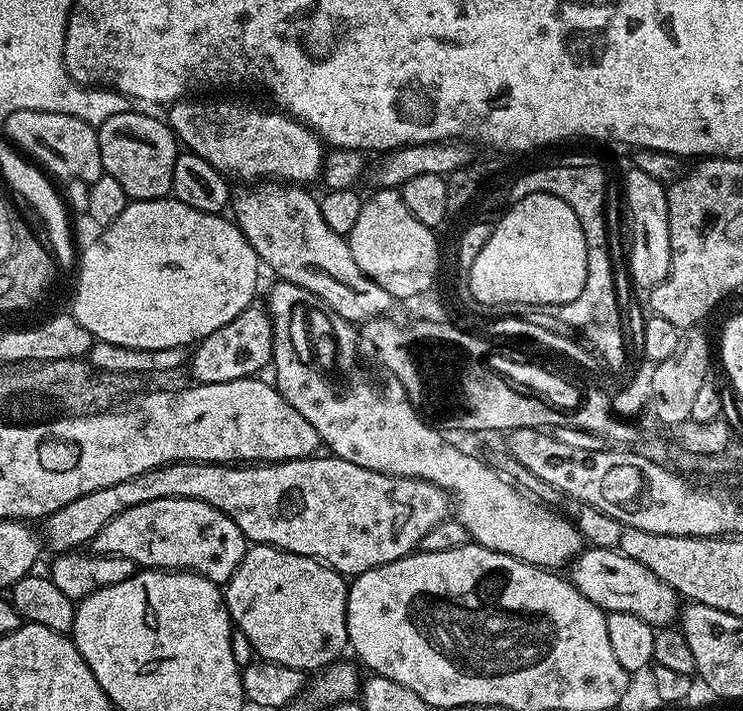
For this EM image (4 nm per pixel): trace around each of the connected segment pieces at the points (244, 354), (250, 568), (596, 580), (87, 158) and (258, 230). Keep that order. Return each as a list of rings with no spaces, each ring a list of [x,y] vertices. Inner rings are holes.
[[[249,306],[234,318],[234,322],[226,322],[214,334],[210,334],[205,340],[199,341],[191,349],[190,359],[186,368],[191,379],[196,384],[225,384],[241,380],[247,376],[259,377],[260,372],[272,363],[272,317],[268,315],[267,307]]]
[[[268,544],[249,547],[238,570],[228,579],[223,589],[224,605],[232,617],[233,625],[250,638],[253,653],[259,659],[278,662],[282,666],[301,670],[319,670],[335,664],[349,647],[346,626],[349,581],[335,572],[329,564],[302,554],[284,552]]]
[[[588,546],[572,561],[570,571],[572,585],[605,613],[634,614],[653,626],[668,626],[677,619],[678,597],[675,590],[662,582],[654,570],[646,570],[642,562],[634,562],[634,558]]]
[[[18,110],[2,121],[2,128],[9,136],[5,137],[25,157],[35,161],[45,173],[61,176],[61,181],[81,180],[92,184],[104,175],[96,128],[82,122],[82,118],[74,118],[70,114],[50,114],[46,110]]]
[[[260,182],[245,188],[248,188],[245,192],[234,196],[234,223],[242,230],[246,242],[254,246],[261,265],[273,272],[273,277],[322,298],[328,312],[337,312],[356,326],[391,313],[388,311],[394,305],[394,297],[358,270],[358,262],[354,262],[354,254],[350,254],[347,239],[326,226],[320,201],[308,193],[307,187]]]

